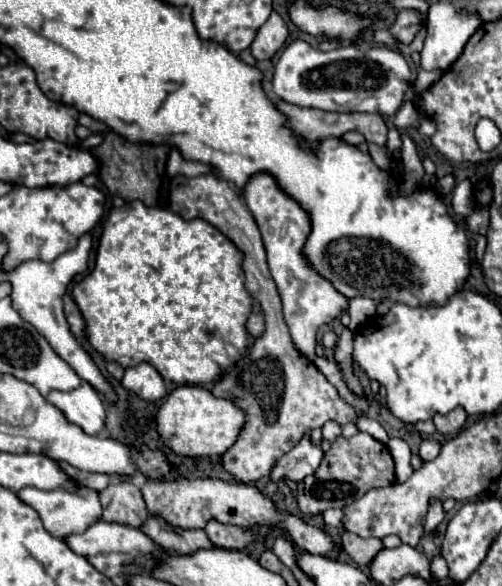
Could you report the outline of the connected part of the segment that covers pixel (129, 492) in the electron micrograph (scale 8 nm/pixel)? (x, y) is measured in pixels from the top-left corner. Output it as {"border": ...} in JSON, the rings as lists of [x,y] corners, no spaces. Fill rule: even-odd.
{"border":[[[114,481],[98,493],[102,503],[102,519],[122,523],[128,527],[140,527],[148,517],[146,503],[140,489],[130,481]]]}

